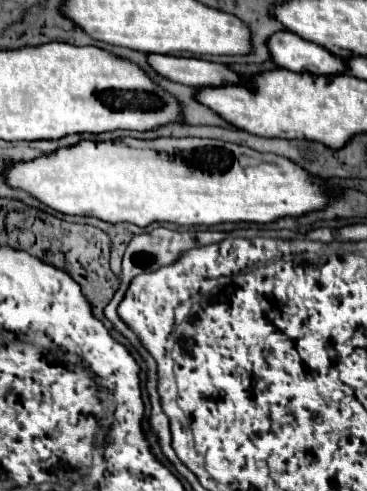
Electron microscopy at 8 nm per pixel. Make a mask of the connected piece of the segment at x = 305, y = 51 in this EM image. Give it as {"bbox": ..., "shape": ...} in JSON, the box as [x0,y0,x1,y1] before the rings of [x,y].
{"bbox":[266,30,342,74],"shape":[[[286,30],[272,34],[266,46],[270,58],[280,68],[310,74],[342,74],[342,58],[334,58],[334,54],[322,50],[322,46],[314,46]]]}

